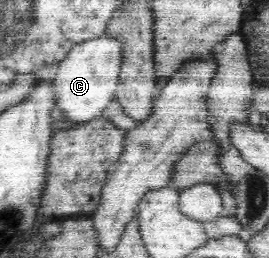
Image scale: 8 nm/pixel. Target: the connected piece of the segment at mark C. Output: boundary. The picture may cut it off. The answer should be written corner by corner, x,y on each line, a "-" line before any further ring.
106,34
99,38
86,40
76,44
68,53
67,56
58,63
57,75
53,80
54,95
56,98
56,106
64,114
64,122
81,123
90,122
94,118
99,117
103,110
109,106
109,102
115,96
119,76
121,72
122,61
122,44

